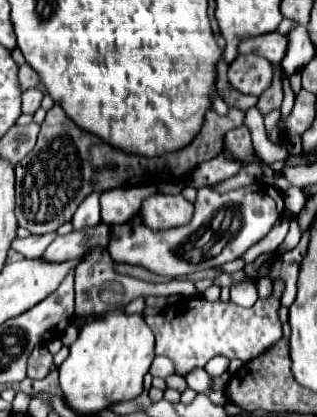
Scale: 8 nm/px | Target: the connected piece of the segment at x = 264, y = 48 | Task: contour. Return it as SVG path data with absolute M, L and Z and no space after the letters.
M277 31L259 35L255 39L245 39L245 43L239 45L239 53L255 53L271 63L281 63L285 51L287 51L287 37Z

